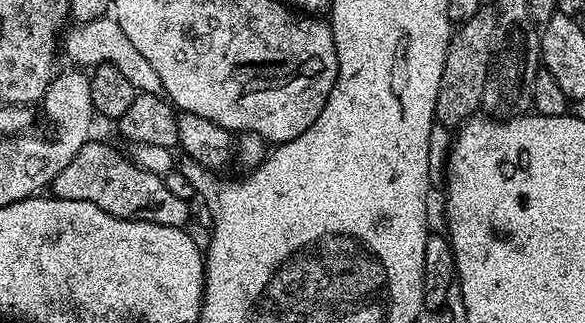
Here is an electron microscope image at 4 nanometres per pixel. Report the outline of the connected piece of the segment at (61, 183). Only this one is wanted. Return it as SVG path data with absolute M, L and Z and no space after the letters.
M98 138L77 150L77 158L57 174L49 192L56 200L93 202L93 206L120 216L122 220L148 220L161 226L183 228L191 216L192 205L177 198L177 194L165 186L163 177L149 174L149 170L134 164L130 155L123 153L122 156L113 145L102 144Z

